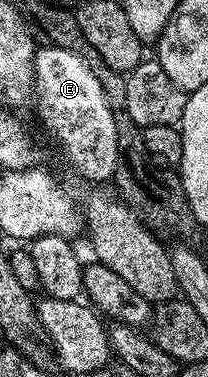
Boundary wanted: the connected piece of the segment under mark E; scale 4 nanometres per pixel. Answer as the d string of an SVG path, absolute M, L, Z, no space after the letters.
M43 46L35 52L35 81L34 93L39 94L39 110L47 121L53 137L59 141L61 149L67 153L67 158L83 170L83 174L91 184L103 184L106 180L114 179L116 168L121 165L119 156L119 129L115 123L115 111L107 103L107 94L101 88L97 76L91 71L91 65L81 56L69 52L65 48L56 46Z

